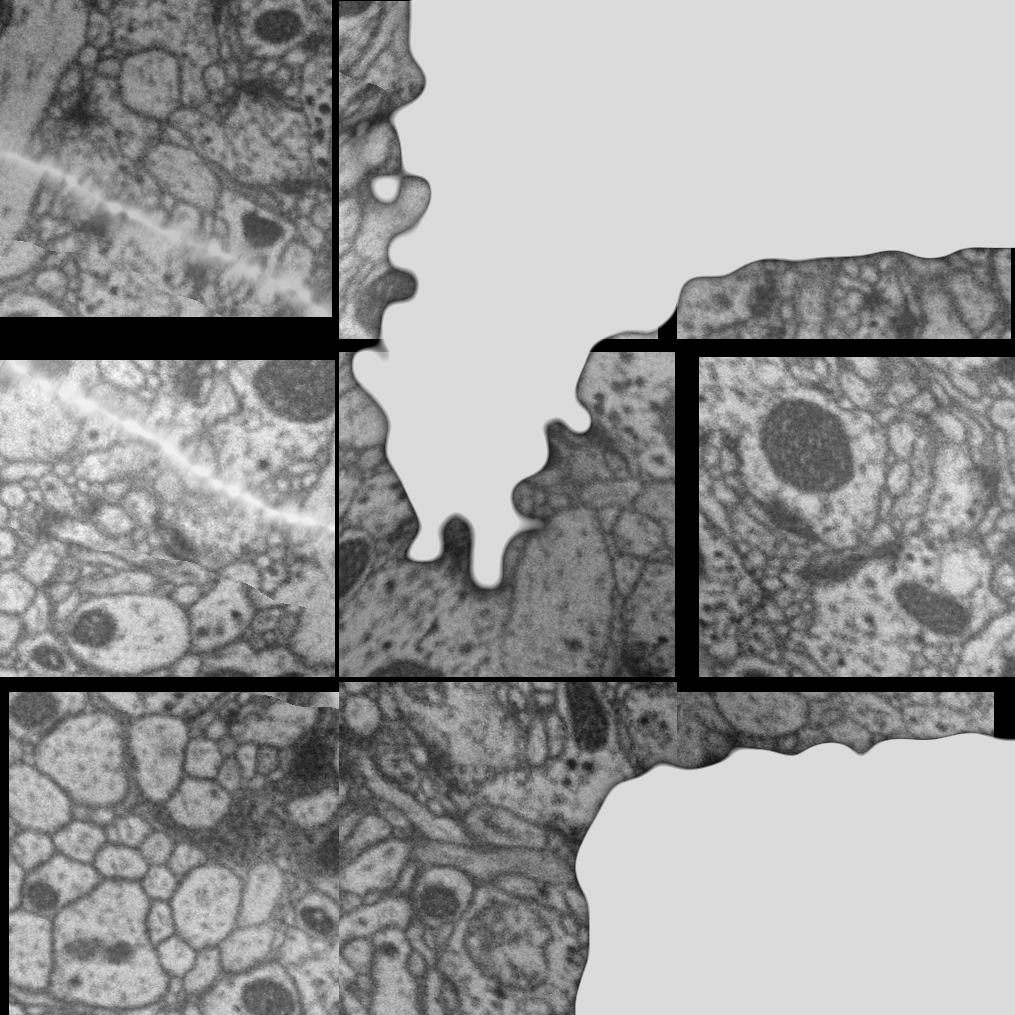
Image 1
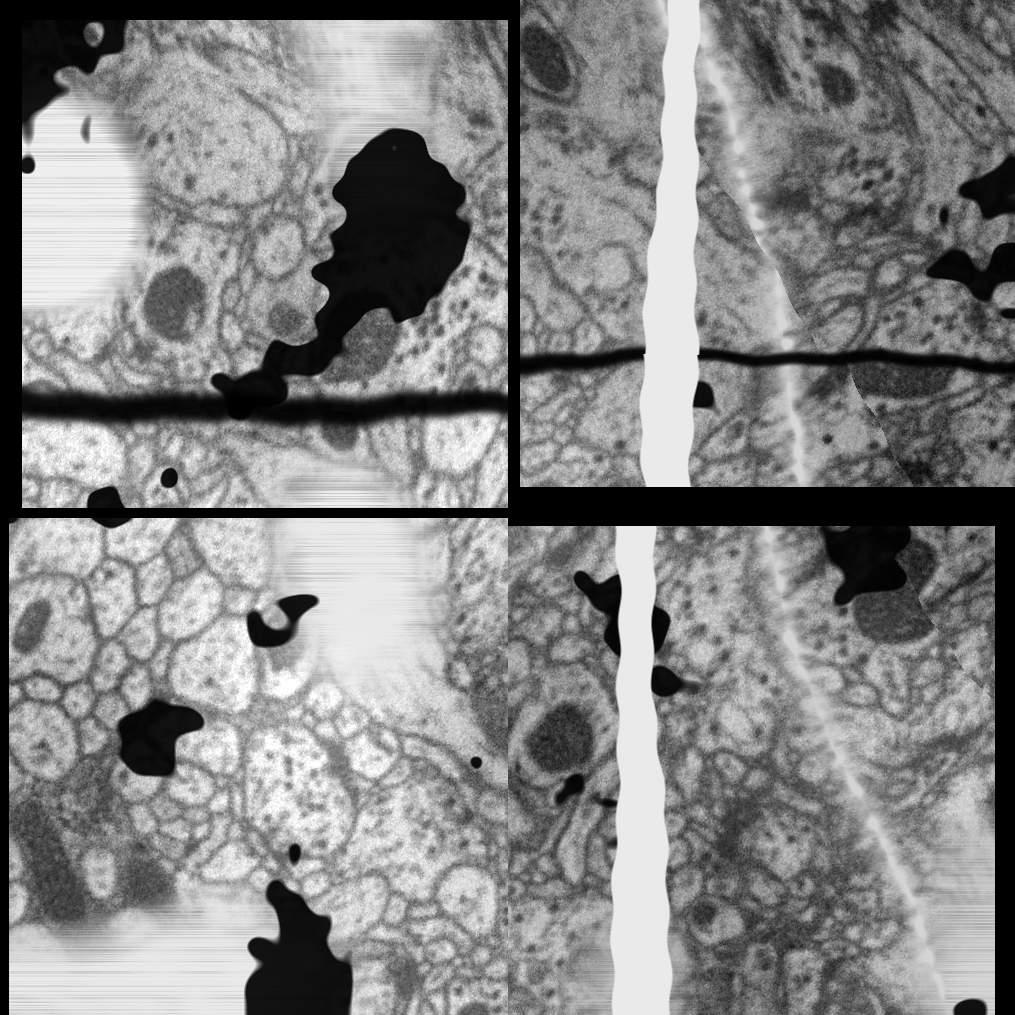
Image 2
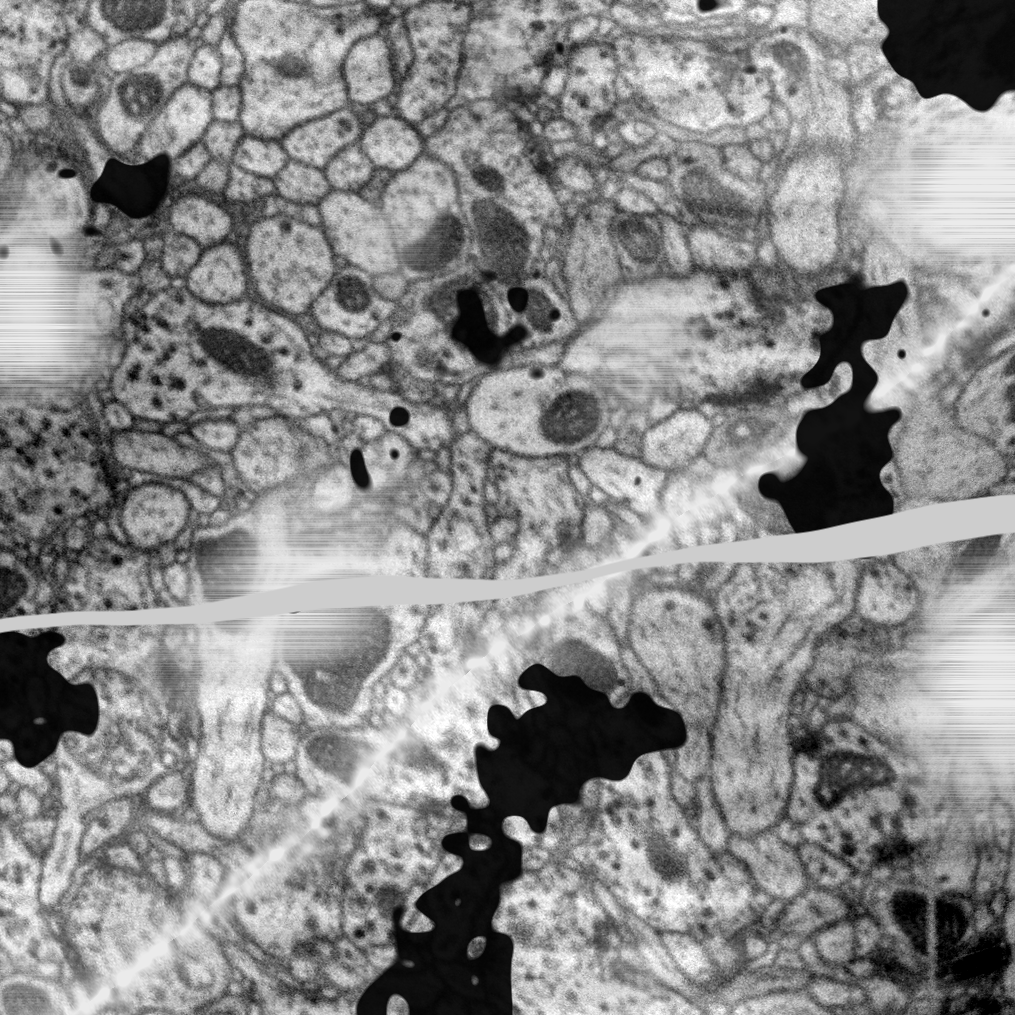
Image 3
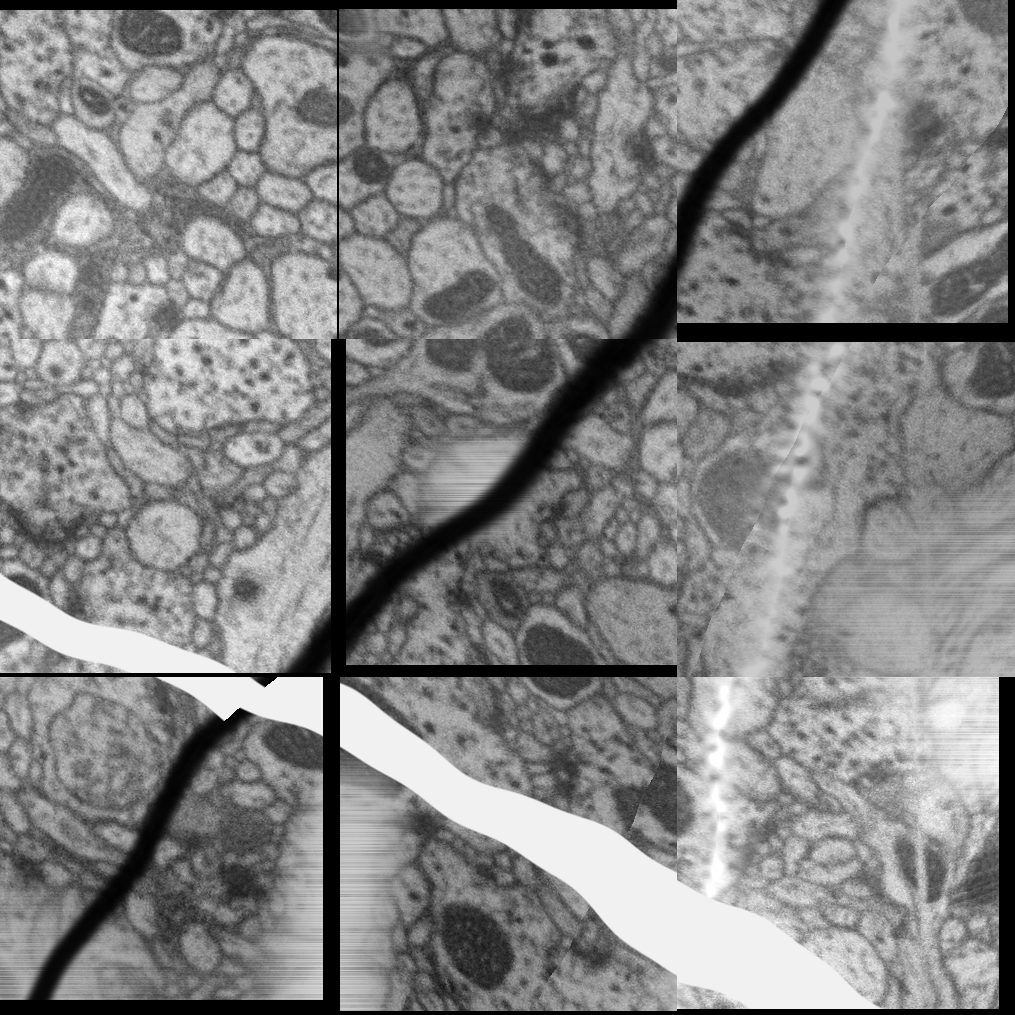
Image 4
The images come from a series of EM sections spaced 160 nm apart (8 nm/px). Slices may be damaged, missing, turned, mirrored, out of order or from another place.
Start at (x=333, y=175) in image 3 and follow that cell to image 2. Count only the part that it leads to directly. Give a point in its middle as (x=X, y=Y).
(x=154, y=578)

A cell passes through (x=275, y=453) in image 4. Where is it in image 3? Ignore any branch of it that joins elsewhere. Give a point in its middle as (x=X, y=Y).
(x=223, y=435)

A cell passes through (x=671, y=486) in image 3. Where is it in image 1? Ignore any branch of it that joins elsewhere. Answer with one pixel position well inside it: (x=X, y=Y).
(x=10, y=593)

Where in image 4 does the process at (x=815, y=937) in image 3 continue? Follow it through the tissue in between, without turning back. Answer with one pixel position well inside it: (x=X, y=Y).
(x=831, y=850)

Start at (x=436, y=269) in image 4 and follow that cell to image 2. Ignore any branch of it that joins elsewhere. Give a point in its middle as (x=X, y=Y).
(x=232, y=533)

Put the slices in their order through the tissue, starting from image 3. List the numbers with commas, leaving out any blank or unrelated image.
3, 4, 1, 2

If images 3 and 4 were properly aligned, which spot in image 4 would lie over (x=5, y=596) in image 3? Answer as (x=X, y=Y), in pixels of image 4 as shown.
(x=0, y=641)

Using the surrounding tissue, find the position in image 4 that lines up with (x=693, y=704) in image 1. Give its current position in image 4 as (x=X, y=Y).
(x=910, y=964)

